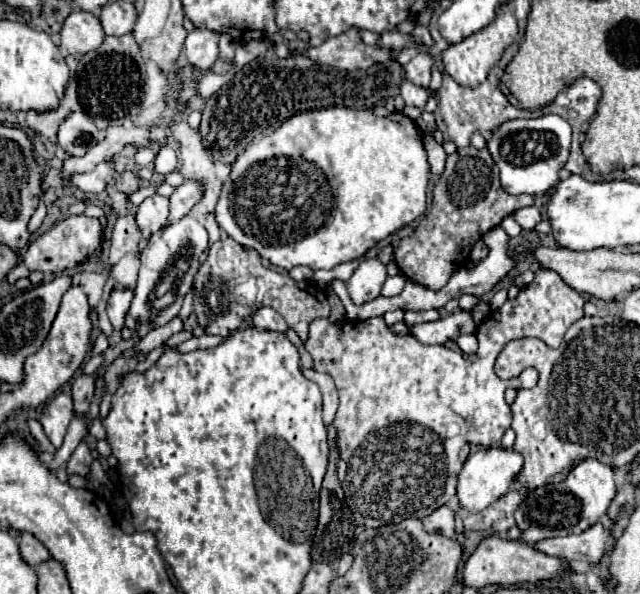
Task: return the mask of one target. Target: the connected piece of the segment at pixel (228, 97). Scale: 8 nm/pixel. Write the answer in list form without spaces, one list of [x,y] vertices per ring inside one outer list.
[[[275,54],[261,56],[245,64],[231,82],[227,82],[217,94],[213,94],[201,118],[201,138],[213,158],[223,164],[233,164],[237,154],[253,140],[255,134],[273,130],[283,120],[291,118],[299,110],[349,106],[349,108],[373,108],[399,94],[401,88],[401,64],[397,60],[385,60],[367,68],[365,72],[341,72],[329,66],[317,66],[305,56],[277,58]]]

